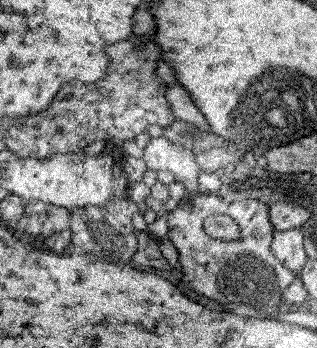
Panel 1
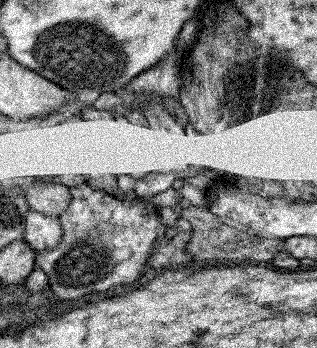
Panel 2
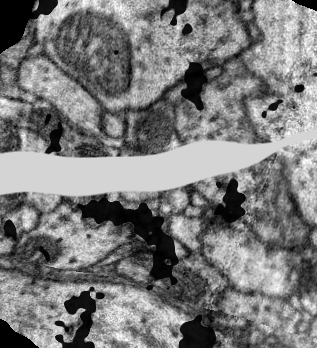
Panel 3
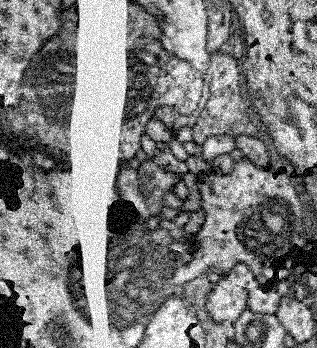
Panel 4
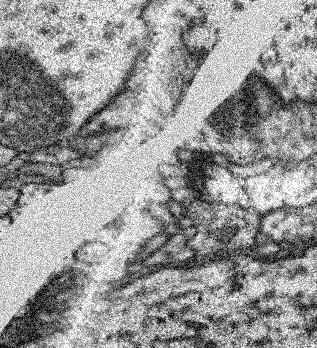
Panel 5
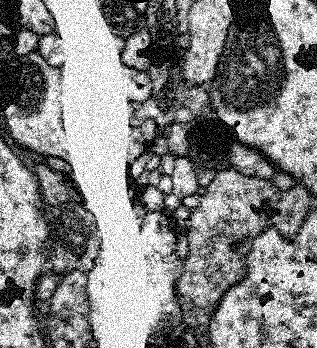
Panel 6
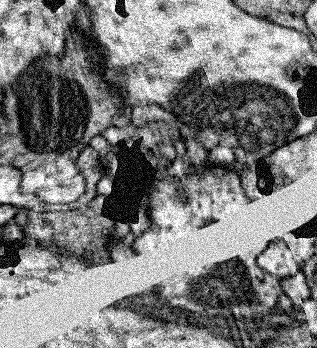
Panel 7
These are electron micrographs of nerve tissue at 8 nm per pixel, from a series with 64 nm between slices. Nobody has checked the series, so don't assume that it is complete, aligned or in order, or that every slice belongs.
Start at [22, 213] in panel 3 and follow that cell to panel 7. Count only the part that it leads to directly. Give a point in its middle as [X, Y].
[278, 260]

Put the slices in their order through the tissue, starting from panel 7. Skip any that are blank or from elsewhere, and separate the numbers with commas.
7, 4, 2, 5, 1, 6, 3

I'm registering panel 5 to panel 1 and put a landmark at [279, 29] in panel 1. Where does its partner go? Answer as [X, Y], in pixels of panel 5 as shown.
[4, 11]

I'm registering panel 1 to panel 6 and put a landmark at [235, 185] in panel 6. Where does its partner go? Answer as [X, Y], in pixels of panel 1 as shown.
[160, 104]

